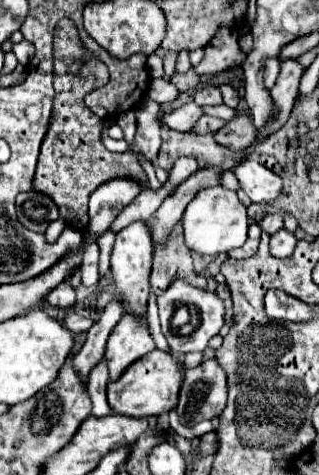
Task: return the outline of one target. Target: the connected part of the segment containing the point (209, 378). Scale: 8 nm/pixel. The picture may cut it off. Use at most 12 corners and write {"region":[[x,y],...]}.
{"region":[[215,358],[185,370],[179,420],[211,420],[227,404],[227,376]]}

